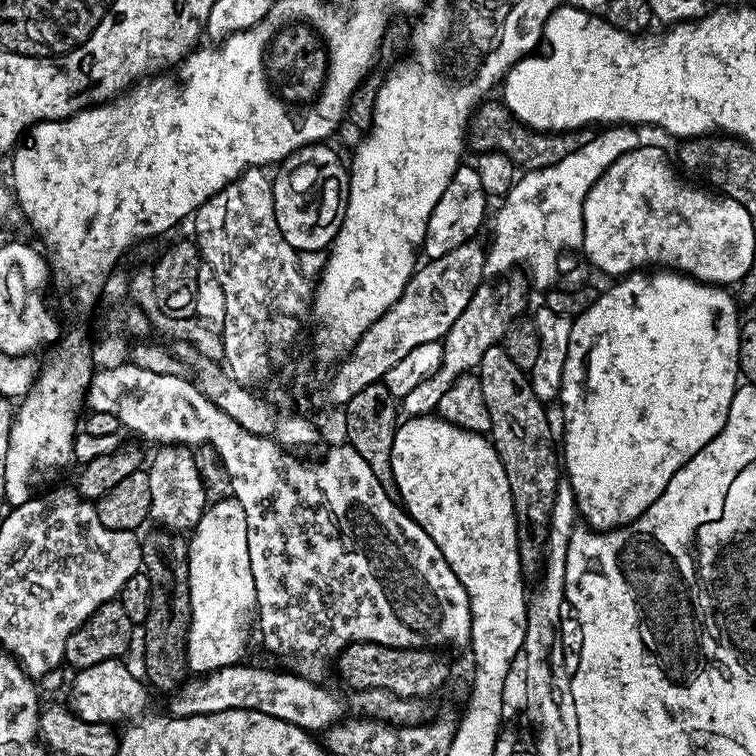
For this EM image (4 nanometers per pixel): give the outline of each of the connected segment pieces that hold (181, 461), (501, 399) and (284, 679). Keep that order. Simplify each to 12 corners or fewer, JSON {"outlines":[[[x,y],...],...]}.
{"outlines":[[[186,444],[157,447],[146,468],[150,517],[195,529],[210,503]],[[503,345],[478,375],[510,482],[520,566],[541,567],[562,456]],[[231,664],[171,693],[174,716],[254,710],[313,734],[345,719],[338,693]]]}

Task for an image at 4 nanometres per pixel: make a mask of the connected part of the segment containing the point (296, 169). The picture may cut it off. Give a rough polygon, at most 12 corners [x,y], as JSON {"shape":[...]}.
{"shape":[[327,143],[275,169],[274,218],[297,253],[336,239],[349,169]]}

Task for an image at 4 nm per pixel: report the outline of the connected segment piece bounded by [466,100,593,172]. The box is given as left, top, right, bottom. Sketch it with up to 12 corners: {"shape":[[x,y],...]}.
{"shape":[[487,100],[466,133],[473,153],[506,154],[533,172],[593,138],[588,130],[535,132]]}

